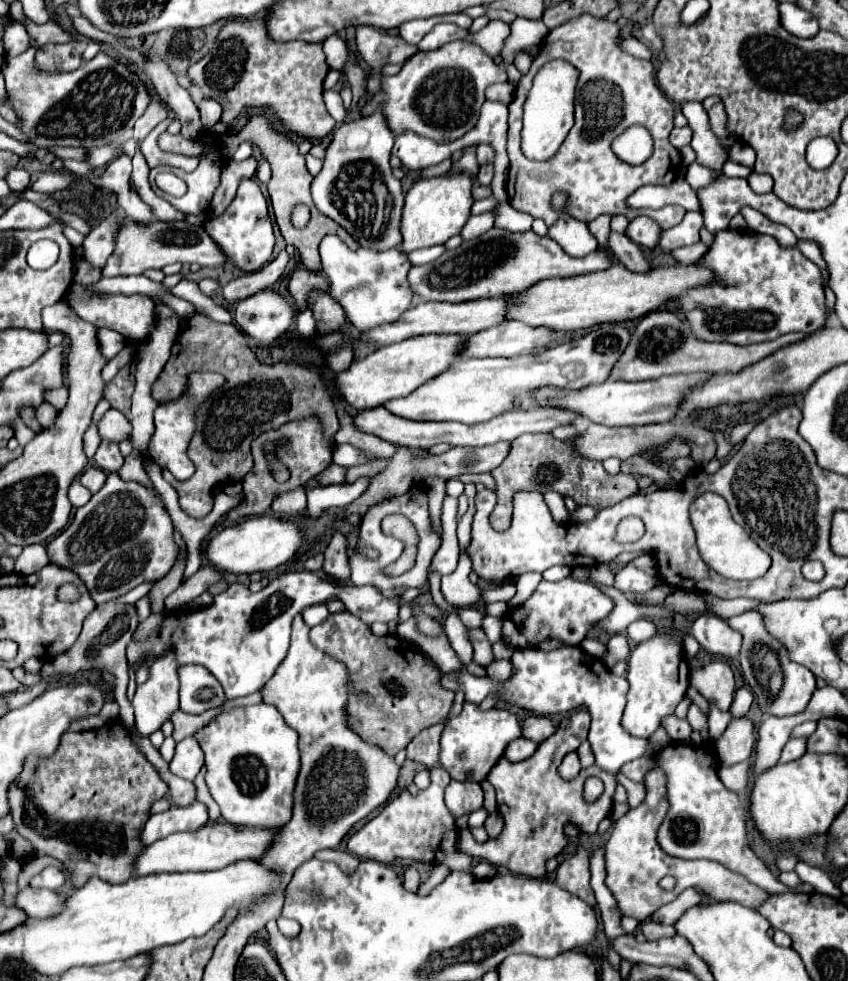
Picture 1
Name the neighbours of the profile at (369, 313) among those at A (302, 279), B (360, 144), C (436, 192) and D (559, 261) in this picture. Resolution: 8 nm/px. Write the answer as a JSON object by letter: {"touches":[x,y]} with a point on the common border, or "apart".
{"A":{"touches":[328,279]},"B":{"touches":[376,250]},"C":{"touches":[403,251]},"D":{"touches":[409,283]}}

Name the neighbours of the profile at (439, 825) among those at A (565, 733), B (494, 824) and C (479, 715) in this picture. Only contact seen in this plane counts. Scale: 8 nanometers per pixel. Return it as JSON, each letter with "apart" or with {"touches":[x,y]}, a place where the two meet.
{"A":{"touches":[461,850]},"B":"apart","C":{"touches":[446,770]}}

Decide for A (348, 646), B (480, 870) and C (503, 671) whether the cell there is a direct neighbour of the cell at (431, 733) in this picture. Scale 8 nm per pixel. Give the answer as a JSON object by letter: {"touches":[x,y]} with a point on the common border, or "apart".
{"A":{"touches":[422,730]},"B":"apart","C":"apart"}

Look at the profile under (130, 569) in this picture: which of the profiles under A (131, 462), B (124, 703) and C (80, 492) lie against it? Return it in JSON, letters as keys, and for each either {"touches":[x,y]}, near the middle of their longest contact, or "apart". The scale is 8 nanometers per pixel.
{"A":{"touches":[132,480]},"B":{"touches":[106,601]},"C":{"touches":[85,503]}}

